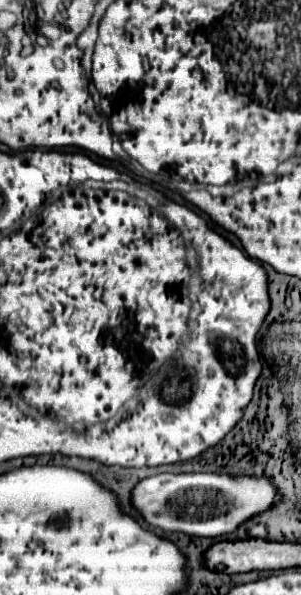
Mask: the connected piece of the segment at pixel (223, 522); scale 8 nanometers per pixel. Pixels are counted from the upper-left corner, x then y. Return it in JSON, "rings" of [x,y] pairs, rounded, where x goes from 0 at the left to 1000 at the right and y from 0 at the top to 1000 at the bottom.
{"rings":[[[542,795],[475,805],[442,822],[442,849],[475,862],[488,882],[528,886],[561,896],[621,896],[661,903],[728,903],[774,896],[814,876],[907,855],[940,835],[920,832],[920,818],[900,802],[787,802],[787,798],[714,798],[714,795]]]}

